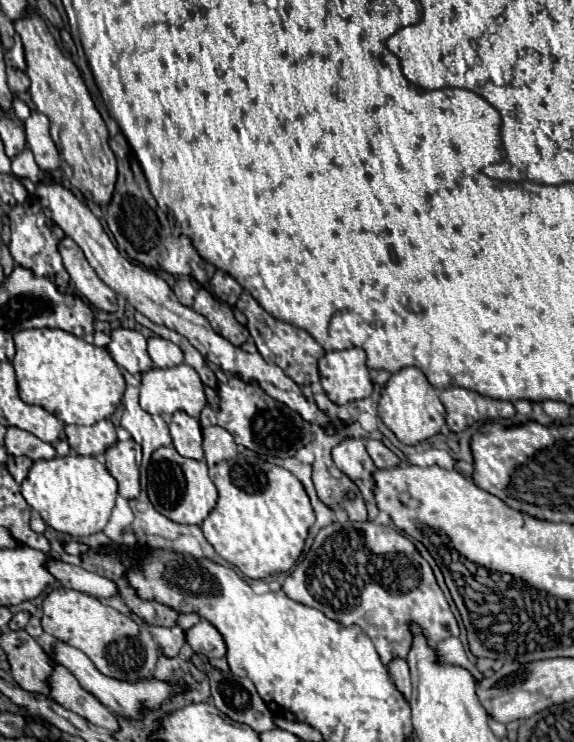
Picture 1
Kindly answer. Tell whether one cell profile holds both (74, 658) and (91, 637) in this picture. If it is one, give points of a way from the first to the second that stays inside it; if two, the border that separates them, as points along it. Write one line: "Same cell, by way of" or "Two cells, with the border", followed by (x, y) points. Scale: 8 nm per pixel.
Two cells, with the border (52, 639), (63, 641), (72, 647), (76, 647), (76, 649), (80, 649), (94, 663), (96, 669), (108, 677), (132, 683), (152, 677)

